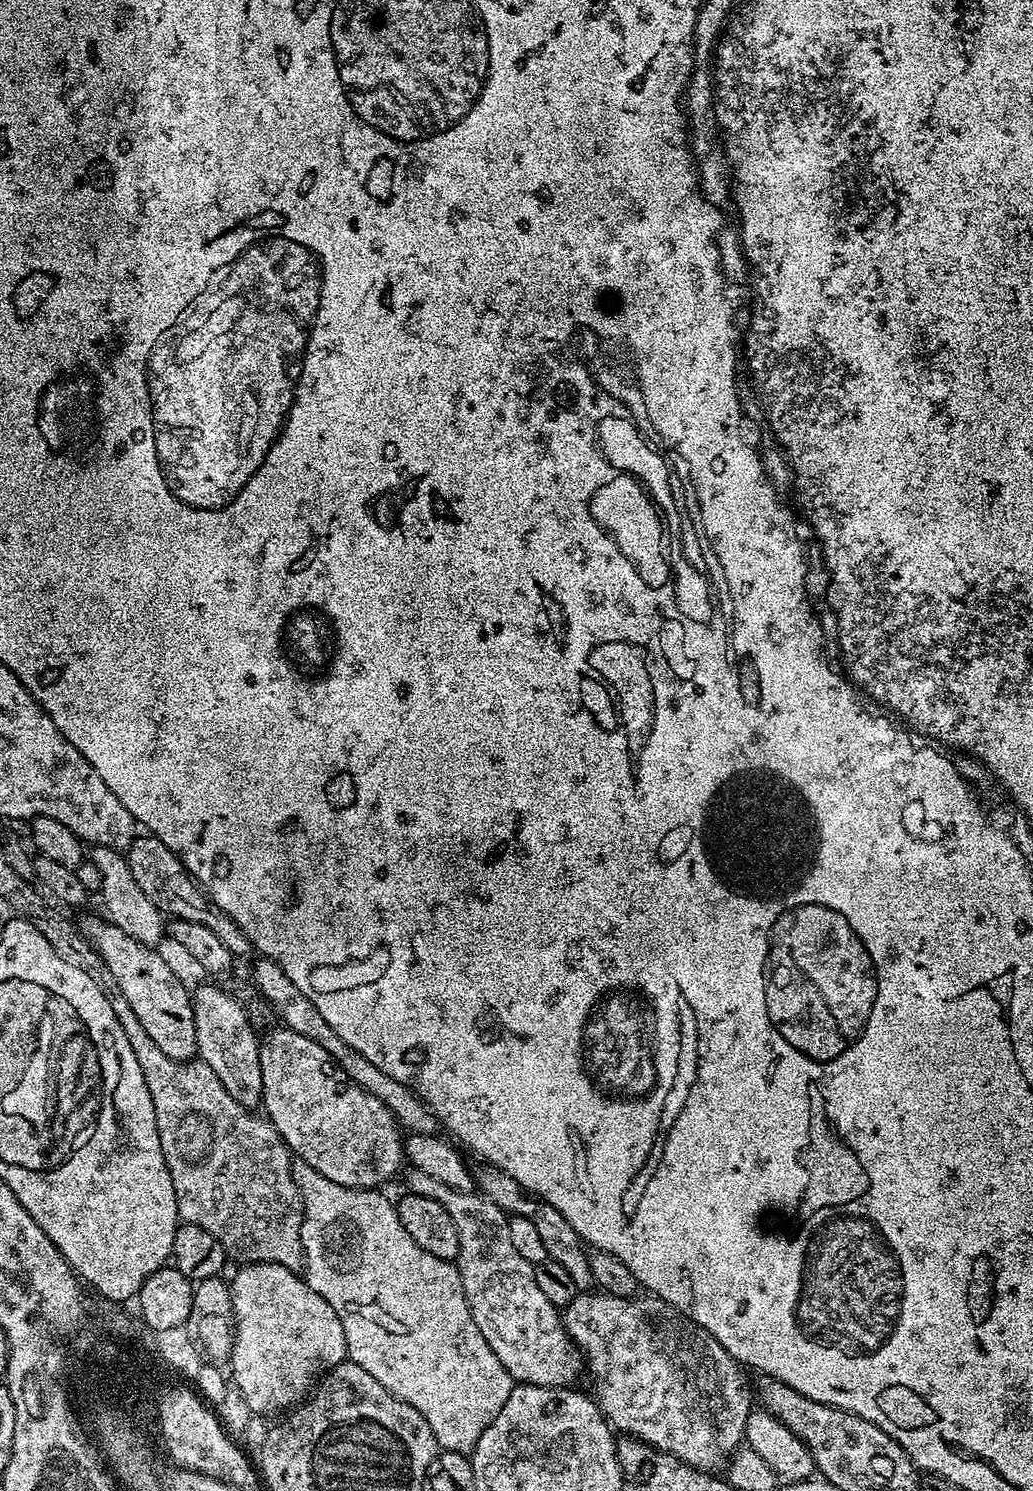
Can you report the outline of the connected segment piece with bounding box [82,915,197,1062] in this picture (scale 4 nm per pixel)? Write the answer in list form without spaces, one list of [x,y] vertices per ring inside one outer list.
[[[100,916],[85,918],[82,923],[84,939],[92,945],[93,952],[102,958],[114,982],[118,982],[118,990],[122,998],[130,1002],[130,1010],[134,1010],[138,1022],[142,1022],[142,1030],[150,1034],[150,1042],[154,1042],[154,1046],[158,1046],[166,1058],[185,1062],[193,1059],[197,1055],[197,1048],[190,988],[176,977],[175,970],[156,953],[153,945],[130,938],[126,930],[118,930],[111,920]]]

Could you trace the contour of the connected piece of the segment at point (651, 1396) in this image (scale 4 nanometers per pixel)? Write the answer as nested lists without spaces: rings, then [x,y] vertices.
[[[584,1290],[576,1295],[574,1302],[570,1302],[563,1308],[562,1319],[564,1328],[568,1332],[568,1339],[580,1349],[587,1375],[588,1372],[592,1375],[593,1389],[591,1388],[591,1391],[594,1393],[596,1405],[600,1407],[601,1414],[617,1433],[627,1434],[629,1437],[642,1441],[643,1444],[649,1444],[651,1448],[674,1454],[682,1462],[695,1468],[701,1468],[704,1472],[715,1473],[727,1465],[729,1456],[741,1447],[744,1440],[746,1420],[754,1410],[754,1400],[750,1395],[749,1385],[748,1388],[744,1385],[745,1369],[721,1346],[718,1338],[714,1338],[706,1330],[702,1330],[702,1326],[695,1324],[689,1316],[684,1316],[675,1308],[671,1308],[665,1300],[660,1300],[651,1294],[640,1294],[635,1298],[618,1298],[613,1292]]]

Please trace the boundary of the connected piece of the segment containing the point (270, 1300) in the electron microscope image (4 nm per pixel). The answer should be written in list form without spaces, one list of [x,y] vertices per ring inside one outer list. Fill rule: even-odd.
[[[246,1264],[239,1270],[230,1280],[236,1330],[231,1383],[242,1390],[254,1414],[291,1409],[313,1391],[321,1377],[345,1363],[346,1330],[338,1322],[334,1306],[310,1290],[299,1271],[281,1264]]]

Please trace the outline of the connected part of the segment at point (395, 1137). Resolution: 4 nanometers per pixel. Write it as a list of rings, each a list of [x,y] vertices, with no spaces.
[[[283,1026],[273,1027],[265,1036],[260,1040],[262,1108],[293,1157],[314,1166],[322,1178],[330,1178],[330,1182],[338,1182],[338,1186],[379,1189],[384,1186],[380,1184],[395,1178],[396,1171],[398,1176],[400,1163],[403,1165],[406,1157],[402,1129],[394,1114],[390,1114],[374,1094],[355,1084],[318,1042],[302,1038],[302,1034],[294,1034],[294,1030]]]

